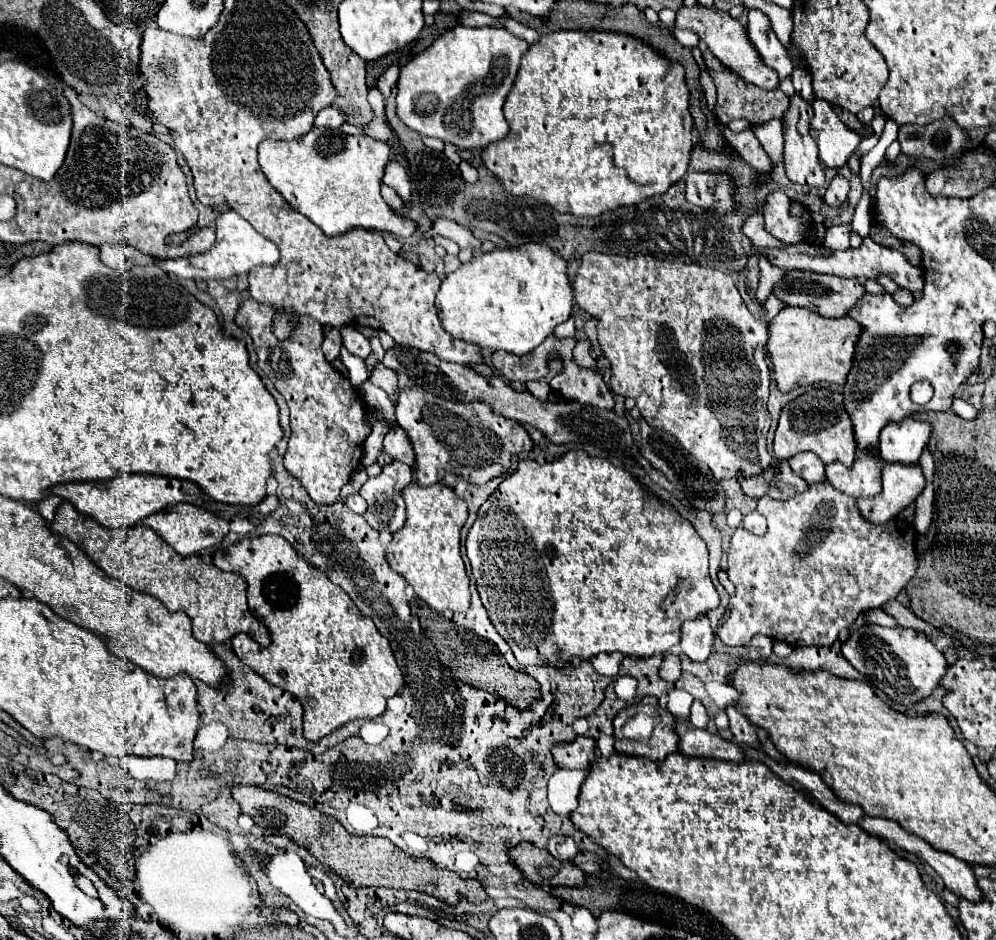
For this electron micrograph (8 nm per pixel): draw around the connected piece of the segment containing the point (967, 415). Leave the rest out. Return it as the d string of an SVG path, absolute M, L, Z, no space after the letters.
M954 399L954 403L952 403L952 411L956 413L956 415L960 415L960 417L964 417L964 419L974 419L976 417L976 409L974 409L974 405L970 405L968 401L964 401L964 399Z

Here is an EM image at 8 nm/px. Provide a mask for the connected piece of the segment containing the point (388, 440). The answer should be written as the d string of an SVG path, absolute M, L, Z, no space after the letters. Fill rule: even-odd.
M394 427L394 429L390 429L386 433L386 437L384 437L384 453L388 453L394 461L402 461L402 463L414 467L414 451L410 447L408 435L400 427Z

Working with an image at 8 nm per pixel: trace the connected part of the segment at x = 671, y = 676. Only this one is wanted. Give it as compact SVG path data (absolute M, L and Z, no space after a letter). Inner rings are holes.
M666 655L662 665L660 665L660 677L668 683L676 683L680 679L680 659L676 655Z

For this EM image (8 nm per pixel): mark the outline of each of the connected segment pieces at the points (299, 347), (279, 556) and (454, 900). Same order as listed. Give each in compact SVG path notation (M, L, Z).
M246 299L238 309L236 325L248 331L258 353L258 367L272 379L274 387L288 403L292 435L284 455L284 467L302 483L312 501L330 505L338 501L340 489L360 467L362 443L370 435L366 405L362 395L352 389L350 381L336 373L324 359L320 349L324 331L314 317L304 315L304 323L294 325L288 341L276 339L272 331L274 317L276 311L270 305Z
M246 537L224 551L216 551L214 565L222 571L232 571L246 579L248 607L254 617L266 625L272 639L270 647L258 647L258 643L254 643L248 635L236 635L232 639L234 653L254 673L264 677L268 683L290 691L302 703L304 737L308 741L320 741L324 735L352 719L380 717L386 711L388 697L394 697L404 687L404 677L394 659L390 643L384 635L380 635L374 621L366 619L344 593L344 589L334 585L324 571L308 565L284 537Z
M234 787L232 797L242 807L242 813L248 813L270 833L288 835L296 845L308 849L316 859L334 869L350 887L394 887L406 891L422 891L448 905L458 905L460 899L468 899L470 903L486 901L482 883L474 879L466 881L454 871L442 869L428 859L418 859L412 855L406 857L406 853L400 851L390 839L354 837L336 819L326 817L314 807L302 805L272 791L264 791L260 787Z

